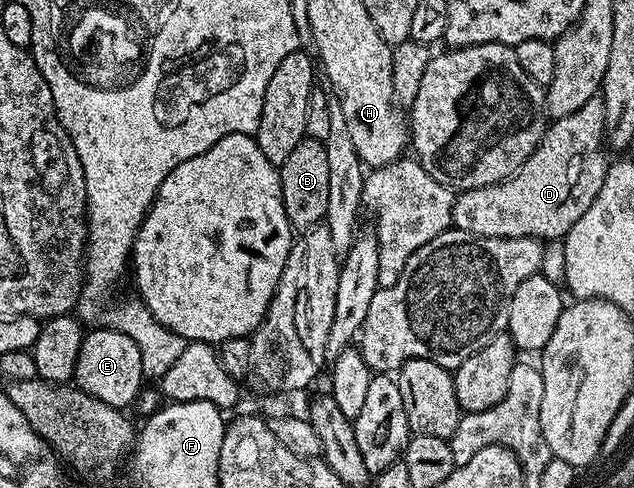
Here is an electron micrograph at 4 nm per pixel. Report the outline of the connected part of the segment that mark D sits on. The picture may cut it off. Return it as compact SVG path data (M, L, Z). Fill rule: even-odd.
M597 97L586 101L586 105L582 105L582 109L578 109L574 113L570 113L561 119L552 119L548 127L544 130L542 141L538 145L538 149L534 149L534 153L530 153L530 157L523 163L519 169L513 173L508 179L503 179L501 183L494 185L486 185L485 187L475 187L469 191L461 191L456 195L454 201L454 209L452 210L452 227L458 231L465 231L471 235L478 237L490 237L491 239L538 239L541 241L549 241L554 239L563 240L569 229L590 205L593 204L594 199L598 196L599 190L602 189L603 179L607 175L610 164L609 157L604 156L606 152L606 132L604 126L606 125L606 109L604 108L603 98Z

